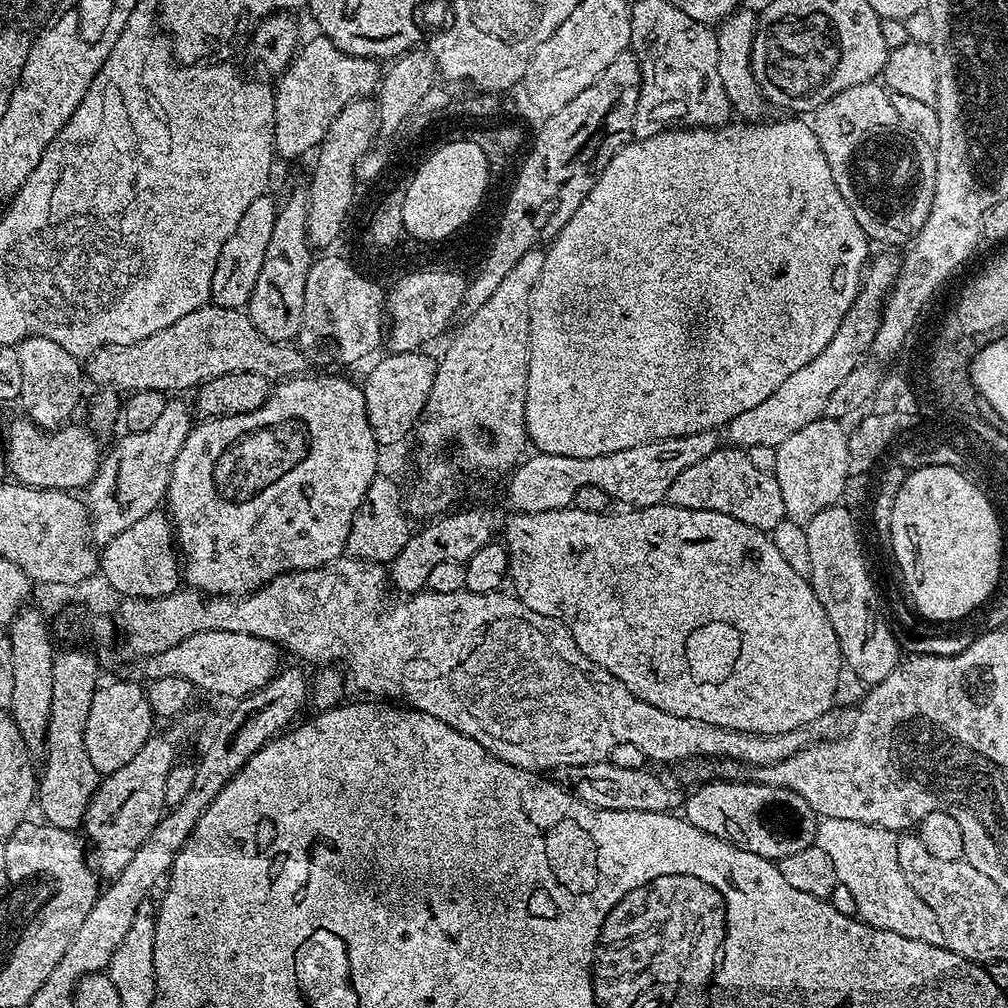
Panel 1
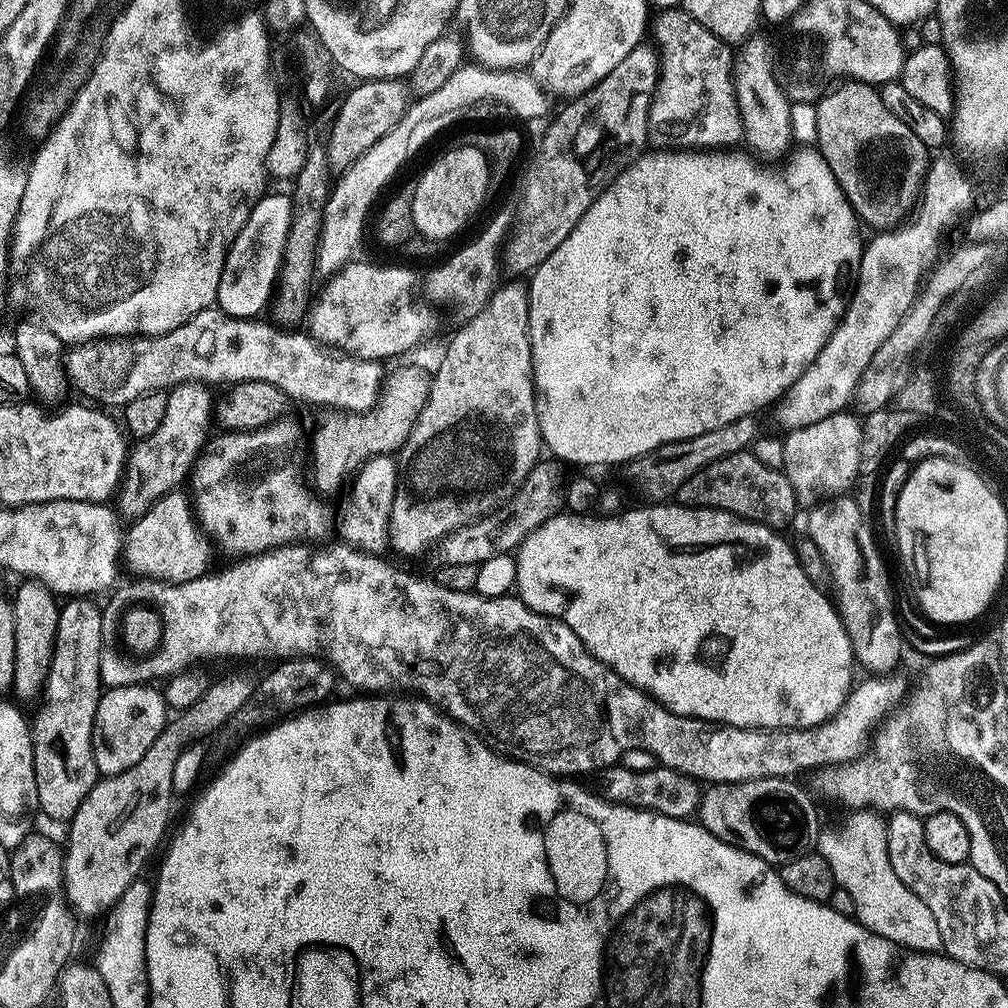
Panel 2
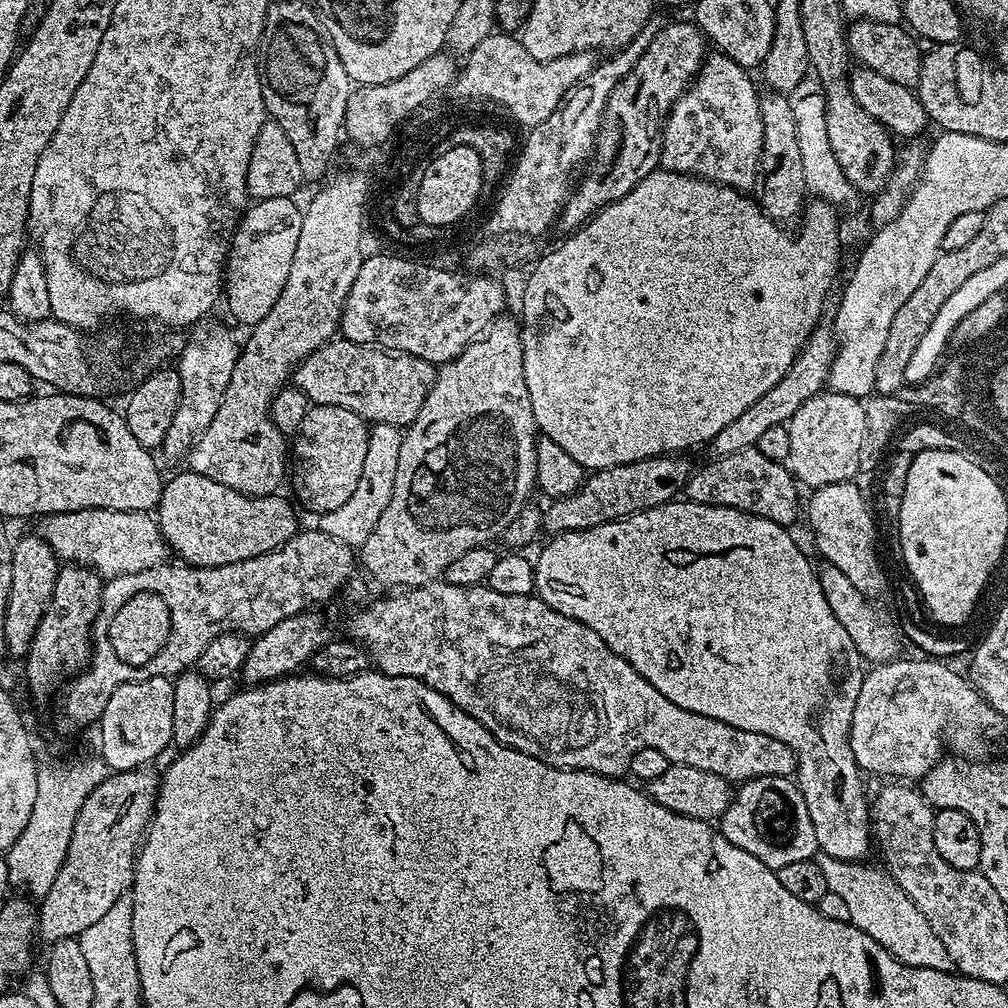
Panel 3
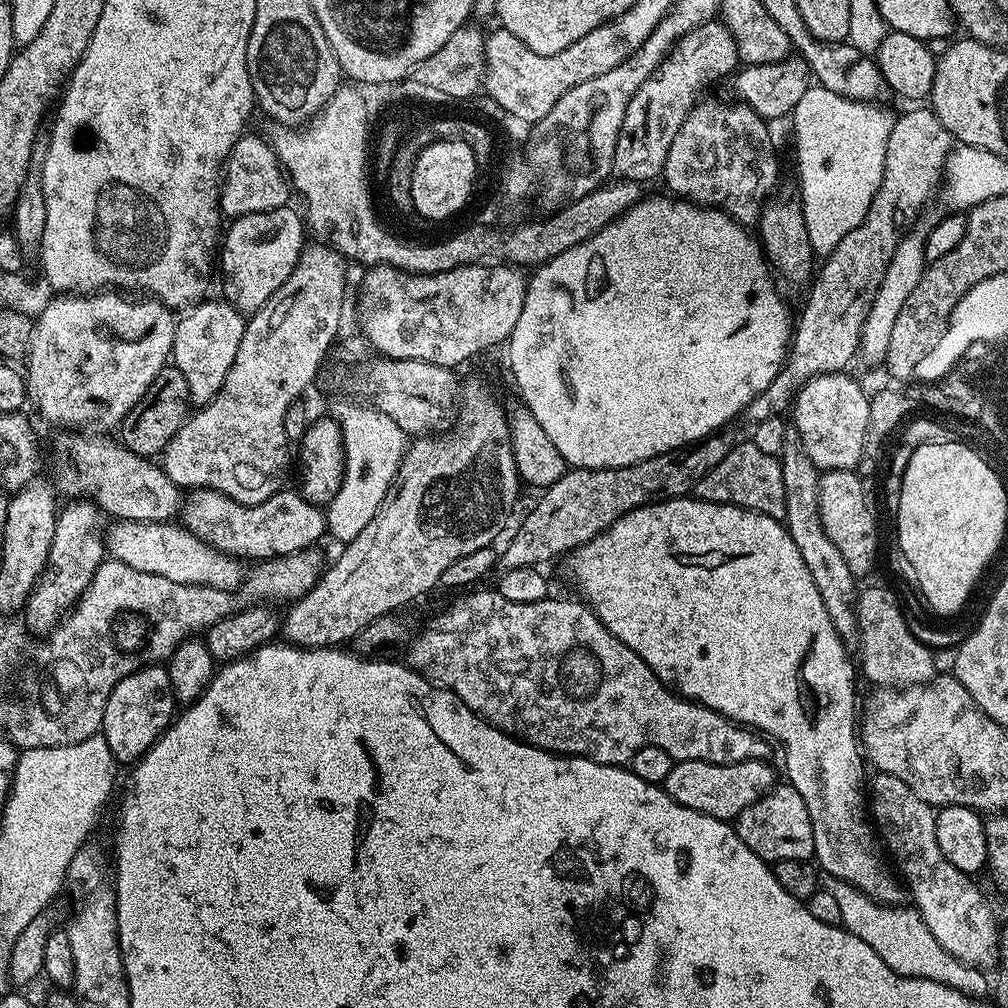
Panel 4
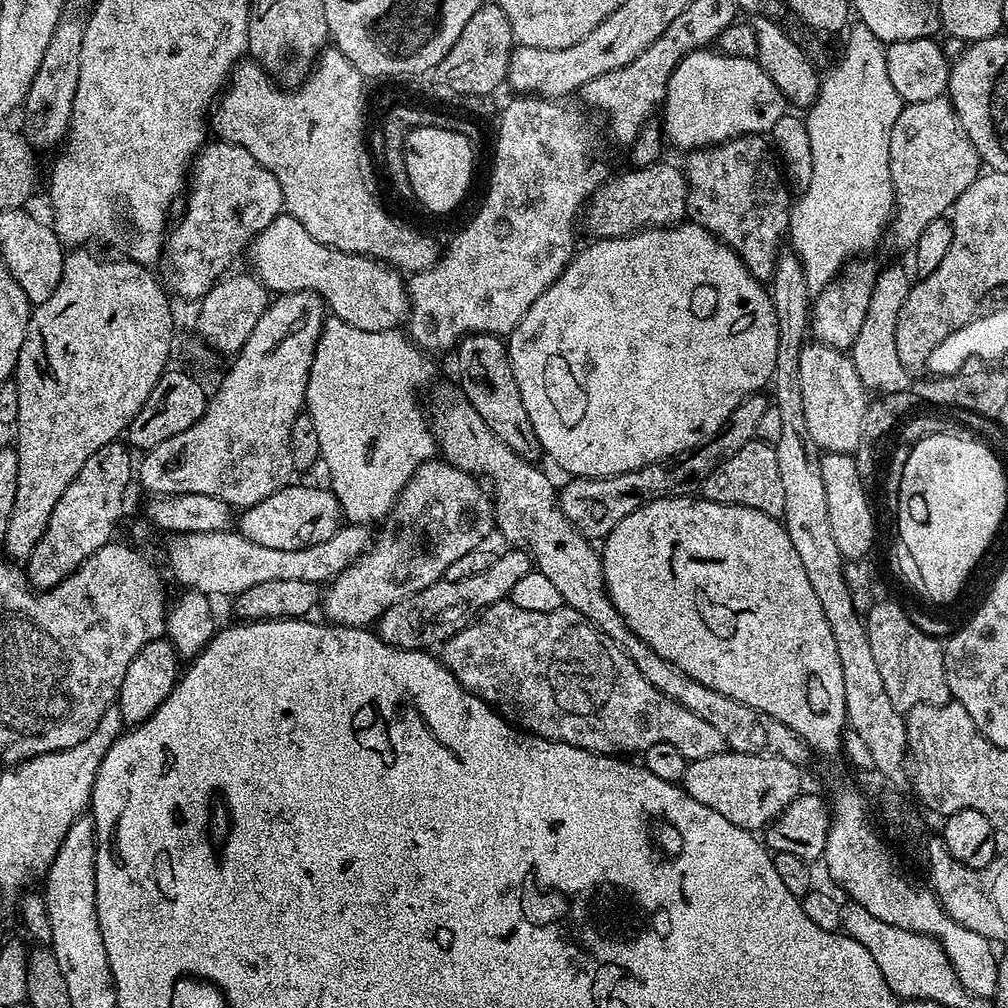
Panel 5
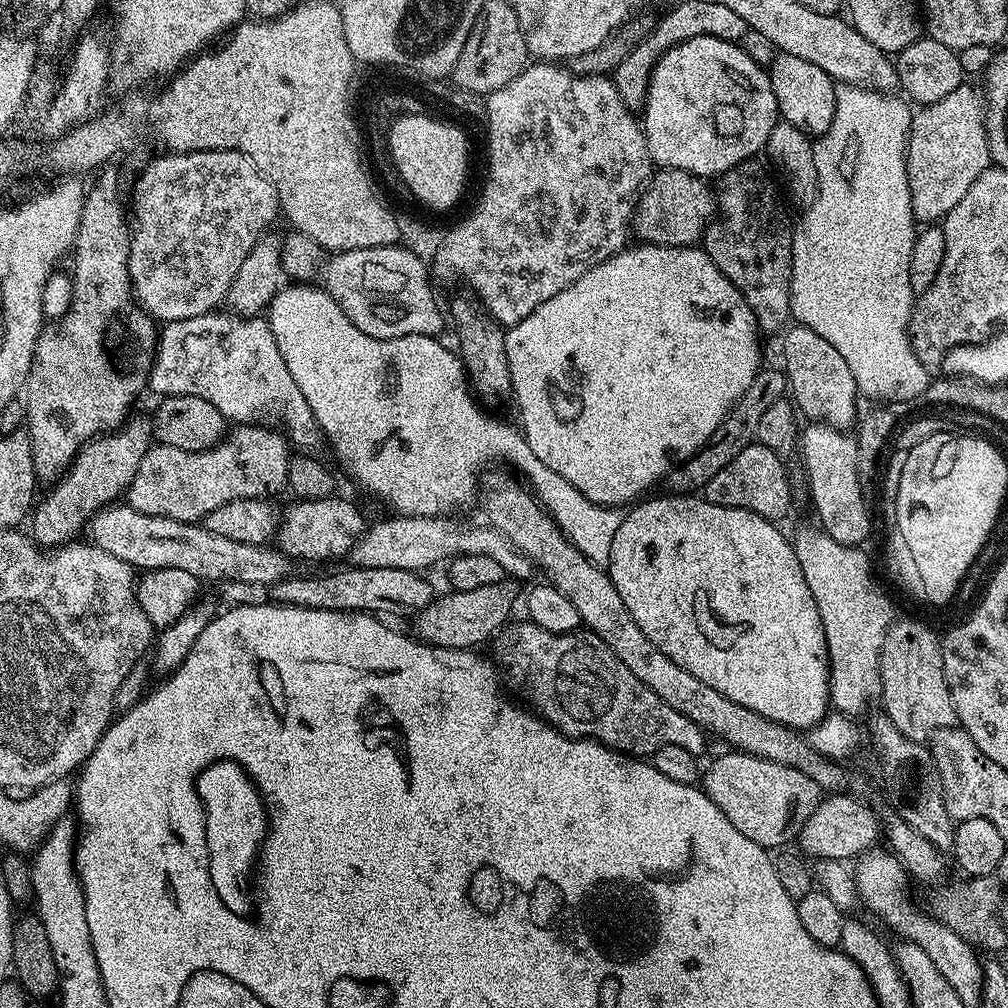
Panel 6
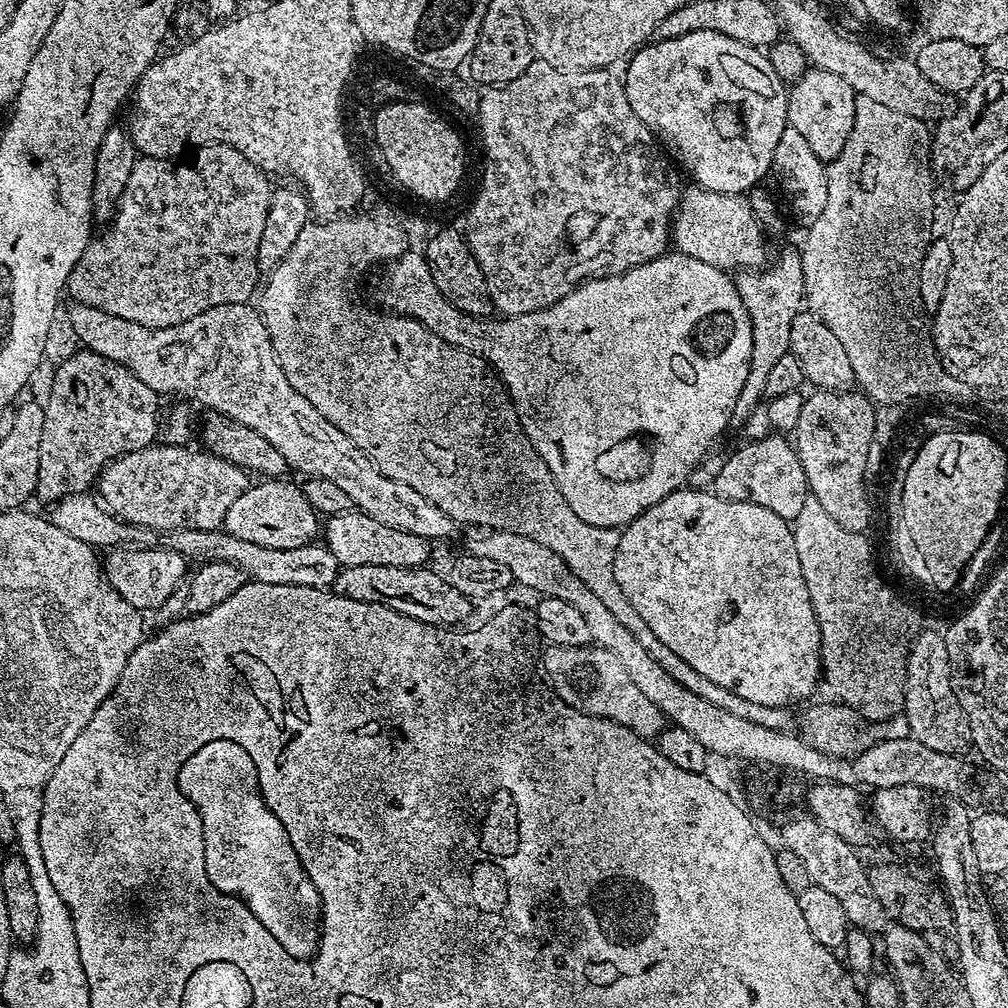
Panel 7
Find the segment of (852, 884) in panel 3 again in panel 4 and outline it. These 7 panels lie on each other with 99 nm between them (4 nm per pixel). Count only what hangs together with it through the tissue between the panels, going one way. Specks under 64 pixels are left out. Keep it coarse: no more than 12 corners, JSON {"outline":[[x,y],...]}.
{"outline":[[829,879],[840,924],[899,976],[984,998],[990,980],[912,906]]}

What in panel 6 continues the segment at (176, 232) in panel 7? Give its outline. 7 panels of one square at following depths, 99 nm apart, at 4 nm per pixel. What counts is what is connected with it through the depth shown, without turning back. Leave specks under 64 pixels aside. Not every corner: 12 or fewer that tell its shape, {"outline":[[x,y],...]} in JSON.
{"outline":[[241,152],[163,155],[136,180],[133,297],[219,309],[280,212]]}

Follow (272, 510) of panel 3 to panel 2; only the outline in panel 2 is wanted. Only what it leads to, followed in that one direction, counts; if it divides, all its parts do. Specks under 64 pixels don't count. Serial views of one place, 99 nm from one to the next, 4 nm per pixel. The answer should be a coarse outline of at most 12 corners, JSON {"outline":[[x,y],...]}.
{"outline":[[167,492],[135,521],[137,577],[208,575],[212,548],[189,493]]}

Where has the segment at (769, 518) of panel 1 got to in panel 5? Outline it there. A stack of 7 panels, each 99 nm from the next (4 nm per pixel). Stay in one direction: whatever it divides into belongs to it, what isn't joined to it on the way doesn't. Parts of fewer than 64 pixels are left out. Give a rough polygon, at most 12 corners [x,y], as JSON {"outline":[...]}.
{"outline":[[752,440],[698,490],[703,499],[786,510],[775,447]]}

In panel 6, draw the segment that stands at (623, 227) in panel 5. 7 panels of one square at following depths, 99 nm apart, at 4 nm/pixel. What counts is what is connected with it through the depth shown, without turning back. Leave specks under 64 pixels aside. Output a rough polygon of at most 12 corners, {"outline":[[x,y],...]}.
{"outline":[[662,168],[636,202],[641,241],[687,248],[718,212],[699,176]]}

